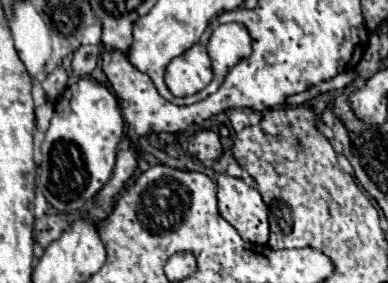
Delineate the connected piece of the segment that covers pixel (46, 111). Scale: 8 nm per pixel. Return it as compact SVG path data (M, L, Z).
M45 102L41 108L35 110L37 114L37 130L45 132L49 128L49 120L51 120L51 114L53 114L53 106L49 102Z

